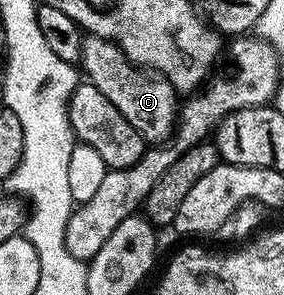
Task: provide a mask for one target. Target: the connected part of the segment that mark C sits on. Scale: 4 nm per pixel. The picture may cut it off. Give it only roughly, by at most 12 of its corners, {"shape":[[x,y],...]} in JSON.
{"shape":[[84,37],[81,70],[144,143],[177,129],[177,91],[115,42]]}

